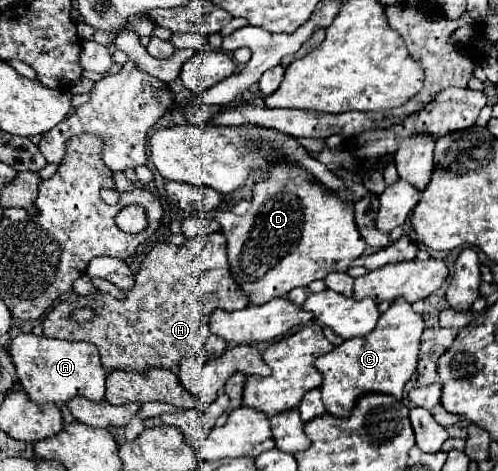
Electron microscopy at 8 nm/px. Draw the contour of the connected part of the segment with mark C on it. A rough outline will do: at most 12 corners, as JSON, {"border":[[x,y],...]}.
{"border":[[406,299],[372,333],[316,359],[328,413],[358,397],[400,401],[416,373],[422,315]]}

